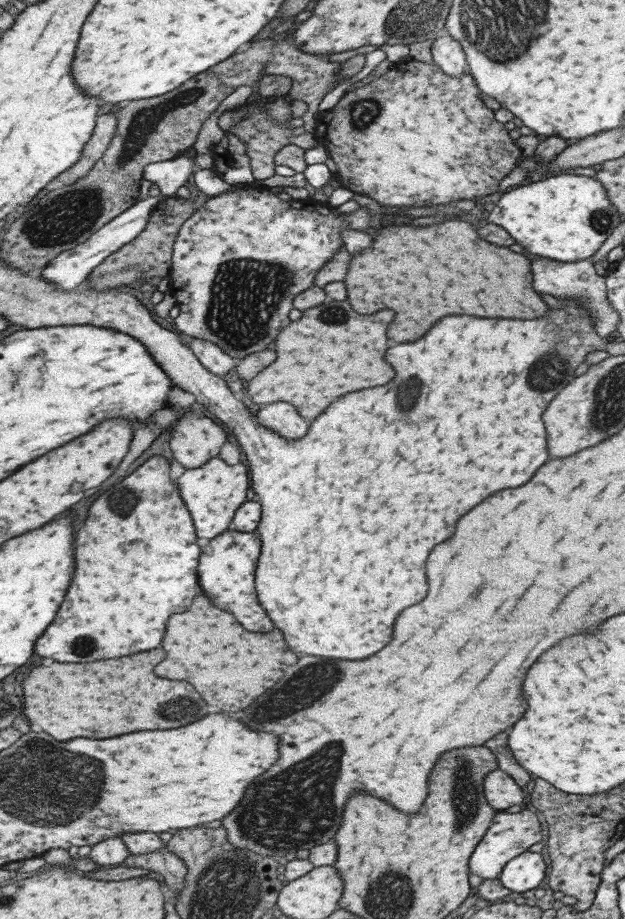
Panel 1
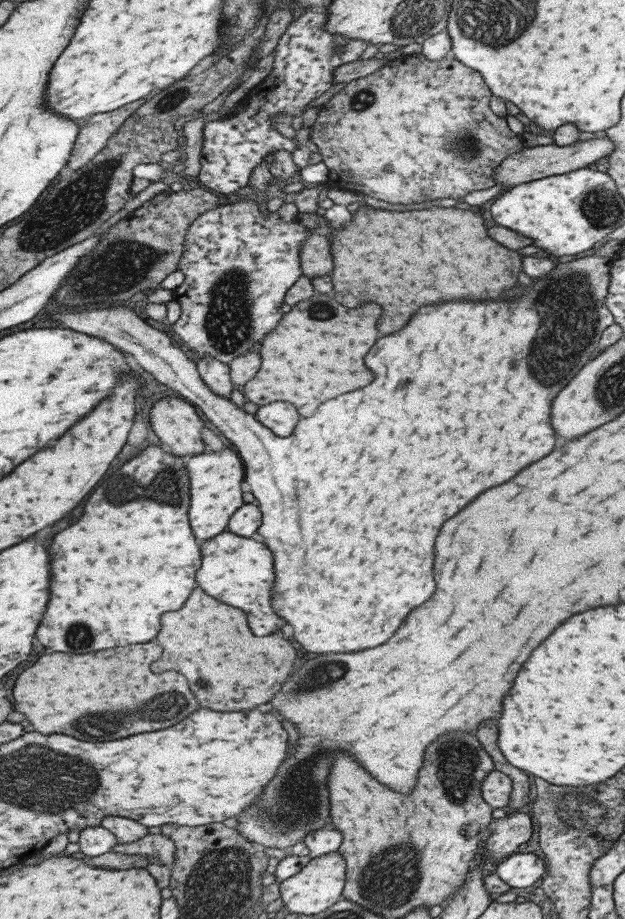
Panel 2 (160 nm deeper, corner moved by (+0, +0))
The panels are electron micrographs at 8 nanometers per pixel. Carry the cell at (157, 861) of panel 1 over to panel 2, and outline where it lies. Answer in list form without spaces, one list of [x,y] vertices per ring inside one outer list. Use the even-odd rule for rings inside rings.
[[[149,834],[144,839],[132,843],[117,843],[113,847],[114,852],[119,854],[139,854],[157,857],[160,862],[170,868],[174,864],[176,846],[174,840],[167,835]]]

